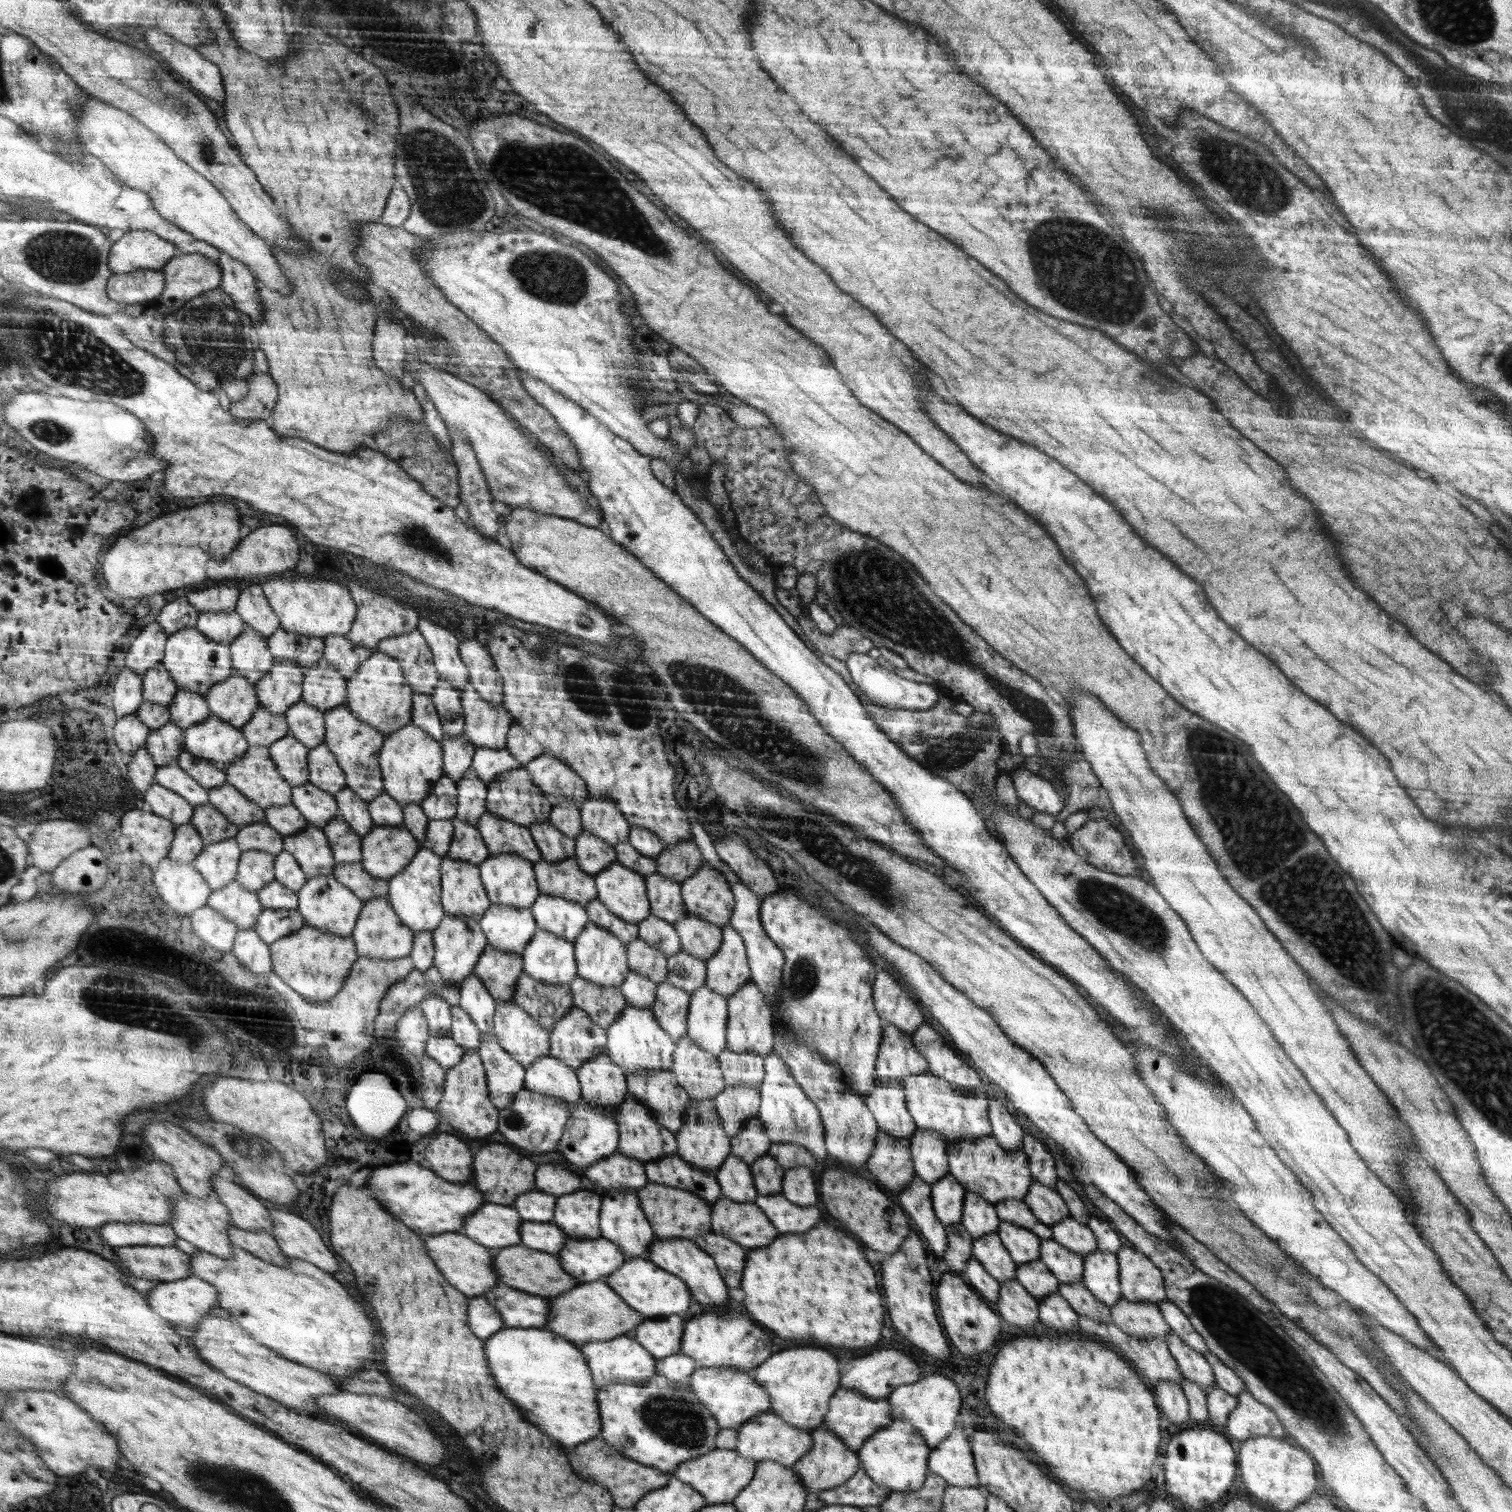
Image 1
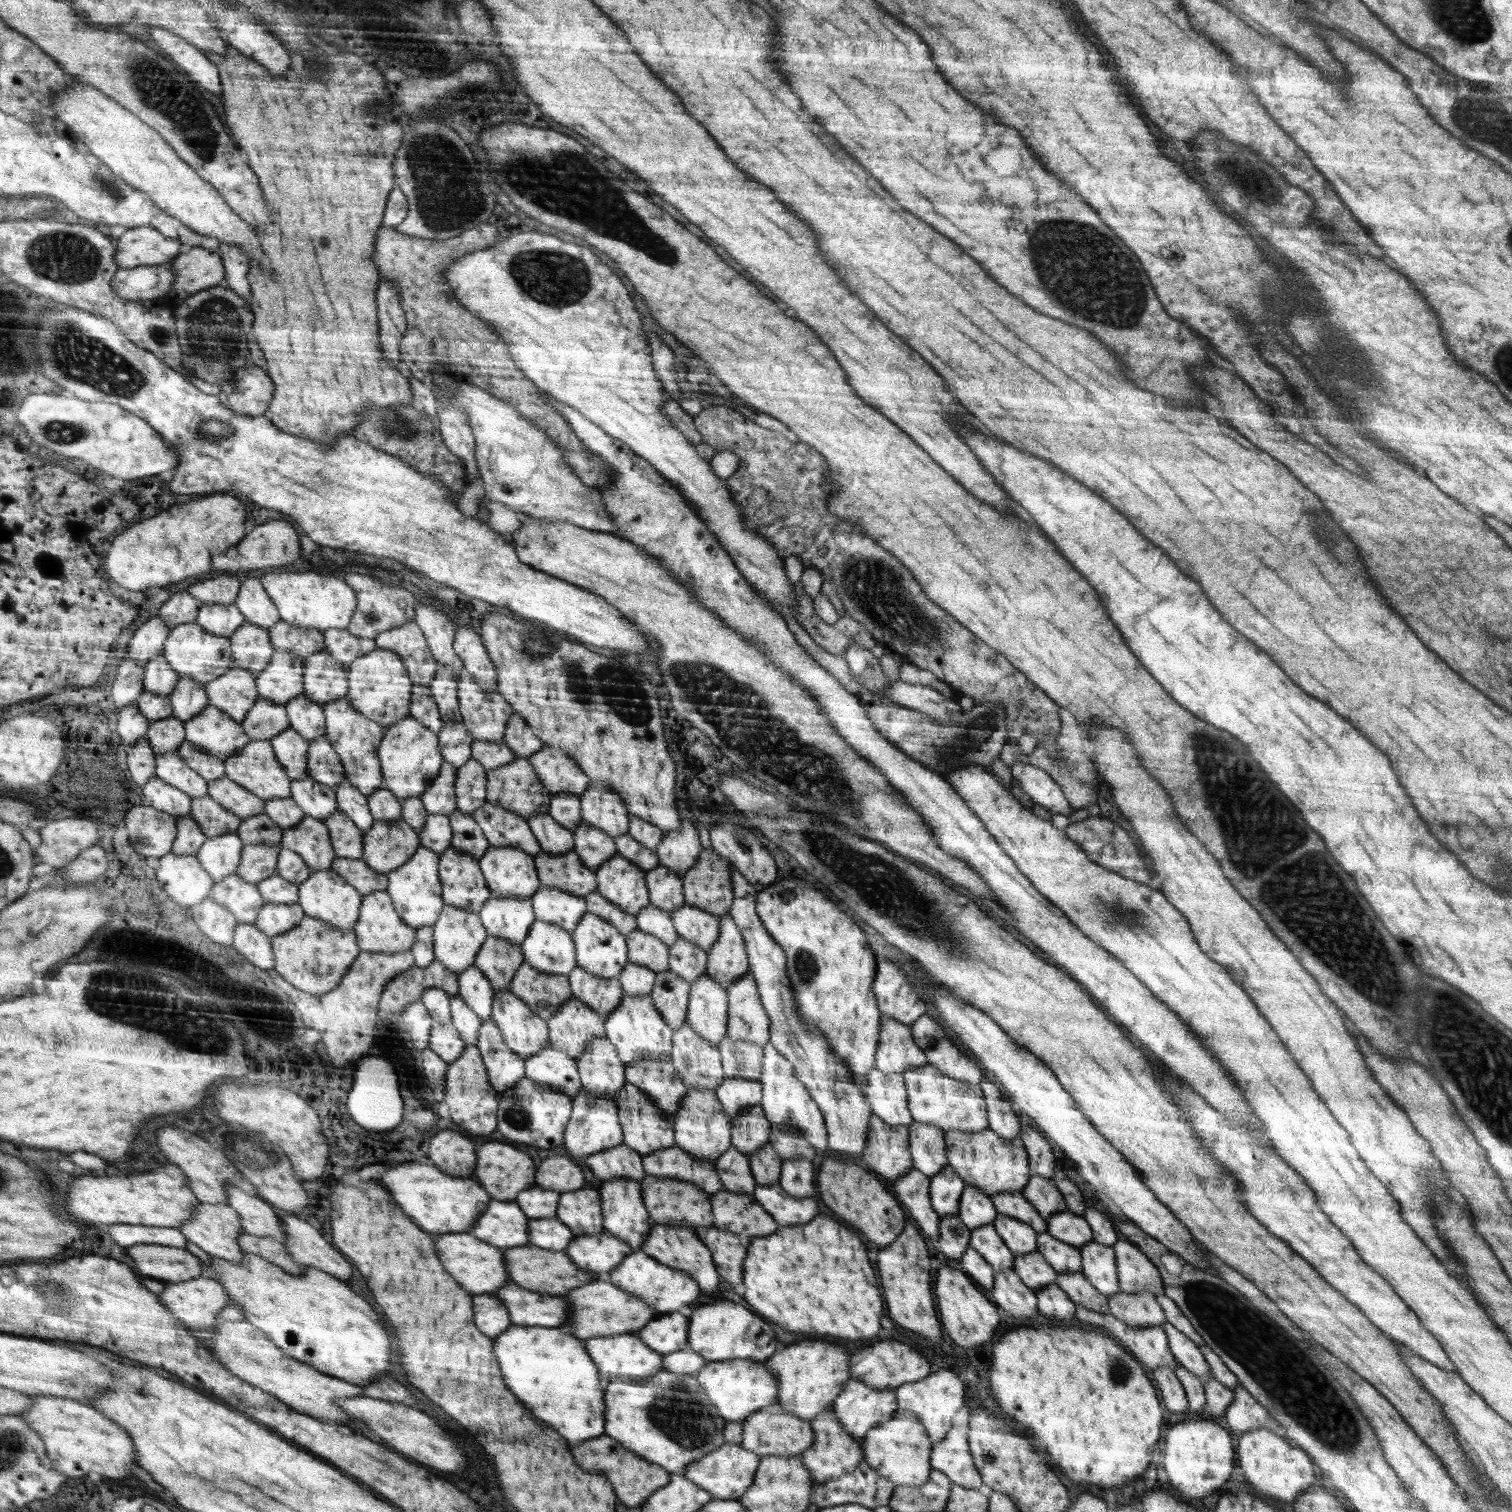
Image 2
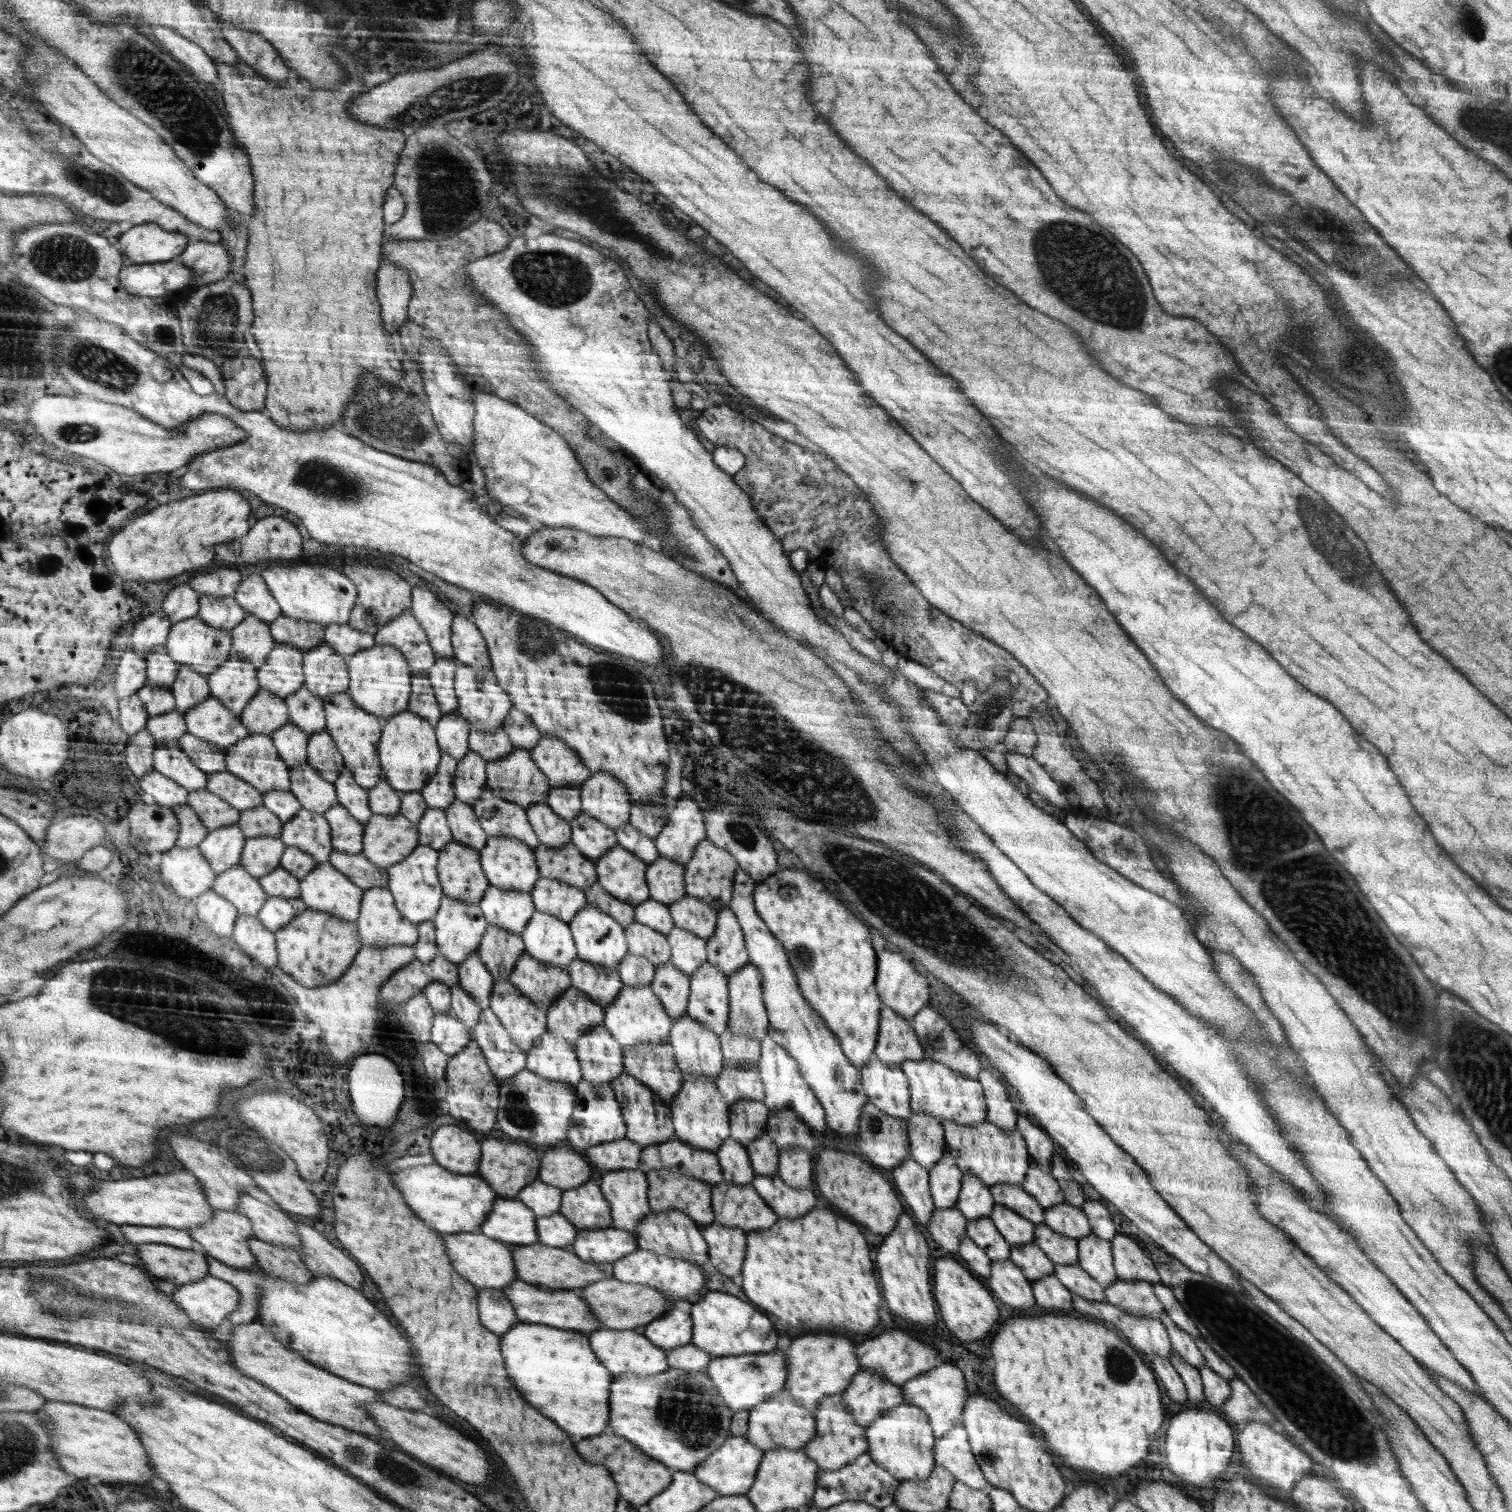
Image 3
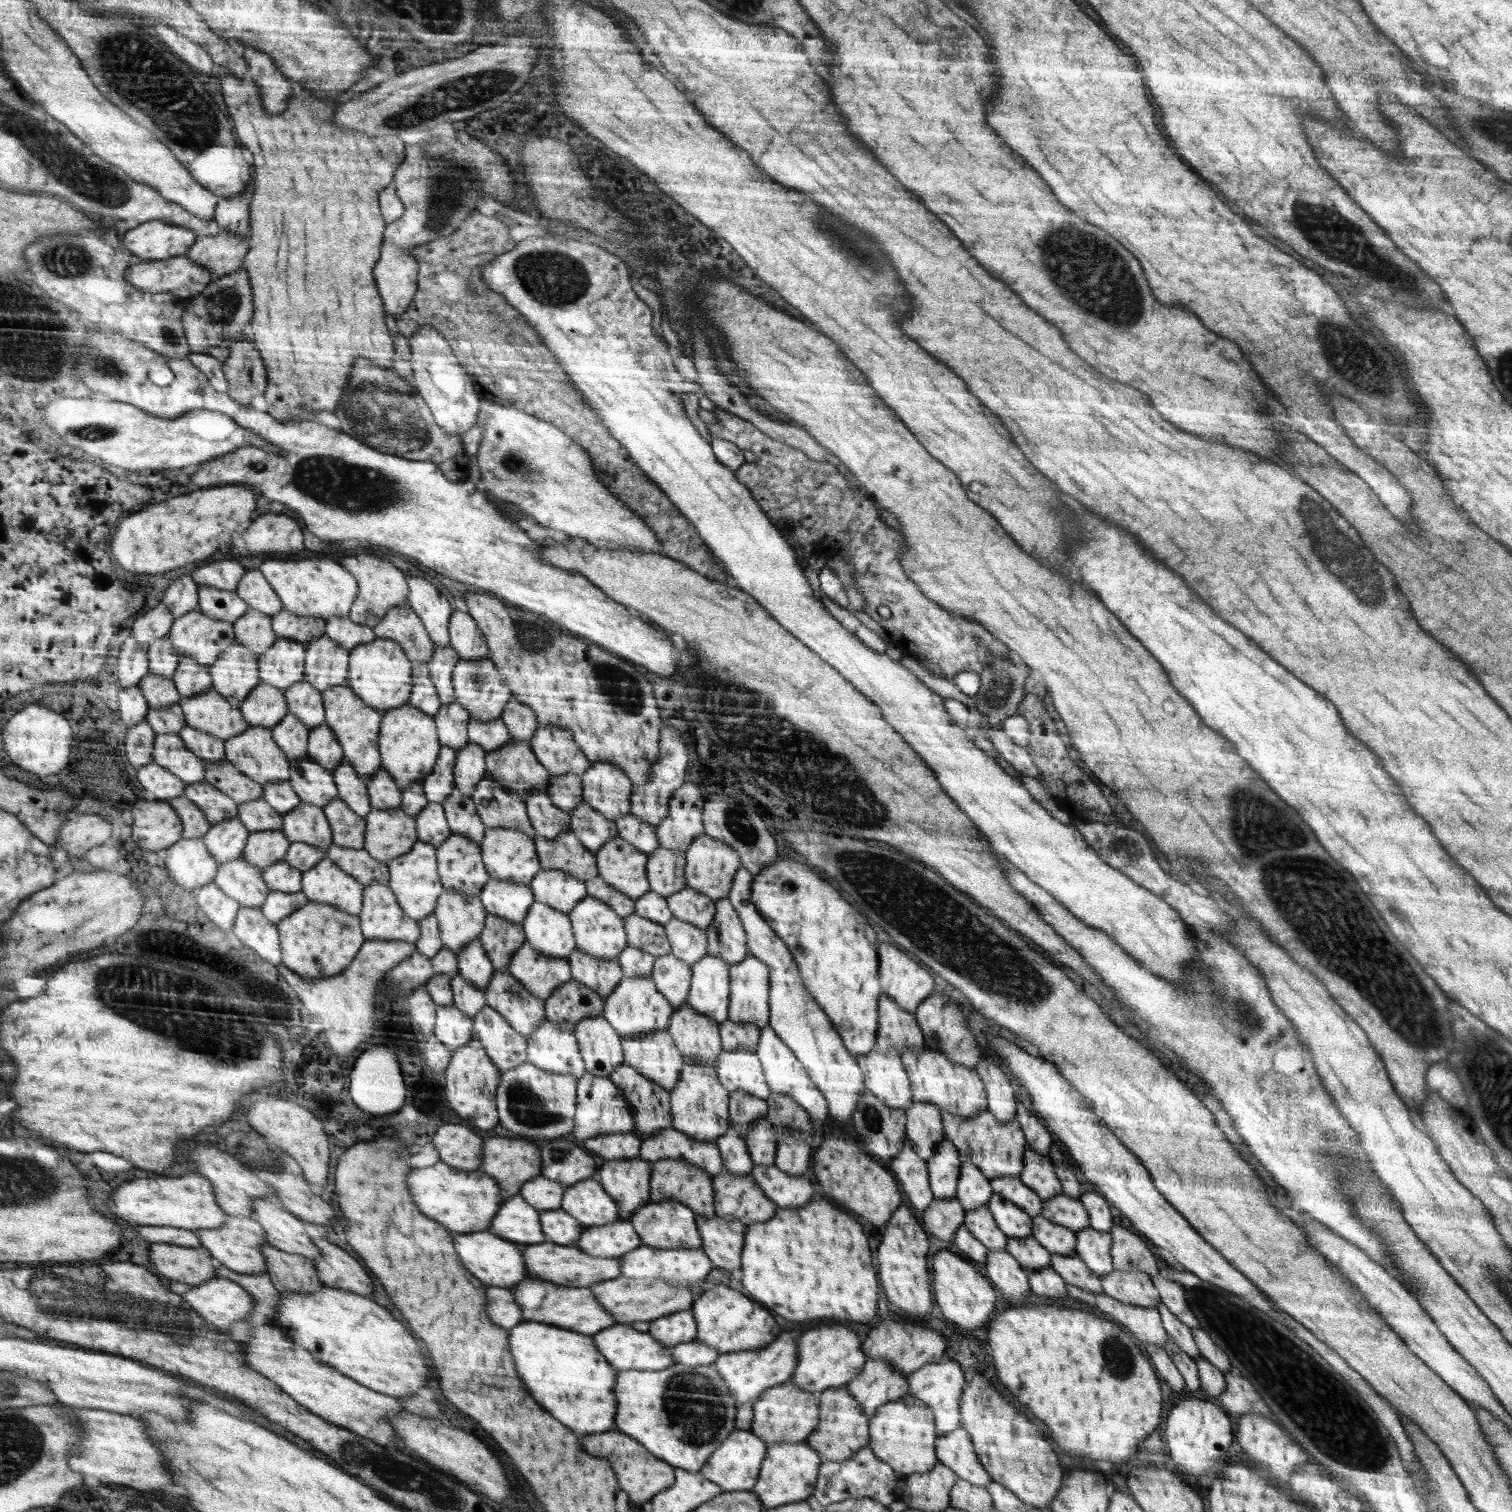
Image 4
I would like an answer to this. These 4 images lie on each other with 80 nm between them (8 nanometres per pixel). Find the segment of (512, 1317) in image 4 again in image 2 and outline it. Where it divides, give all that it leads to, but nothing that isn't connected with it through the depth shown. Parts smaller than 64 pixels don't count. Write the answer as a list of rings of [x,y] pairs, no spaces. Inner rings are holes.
[[[494,1293],[475,1296],[475,1326],[478,1327],[484,1335],[487,1335],[488,1338],[494,1340],[511,1327],[508,1310],[504,1308],[504,1303],[498,1300]]]

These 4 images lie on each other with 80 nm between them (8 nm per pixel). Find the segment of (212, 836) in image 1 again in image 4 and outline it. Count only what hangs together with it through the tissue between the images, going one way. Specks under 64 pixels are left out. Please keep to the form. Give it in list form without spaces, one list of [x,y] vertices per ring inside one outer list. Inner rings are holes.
[[[207,780],[196,785],[188,784],[185,794],[202,807],[212,826],[240,816],[239,802]]]

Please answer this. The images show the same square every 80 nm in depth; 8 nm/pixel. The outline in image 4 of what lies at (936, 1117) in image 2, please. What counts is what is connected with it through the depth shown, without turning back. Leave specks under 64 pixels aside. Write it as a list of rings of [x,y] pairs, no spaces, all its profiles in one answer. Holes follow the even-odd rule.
[[[924,1048],[922,1053],[902,1053],[901,1061],[906,1070],[914,1103],[934,1103],[937,1109],[950,1114],[970,1118],[987,1110],[987,1092],[976,1069],[955,1064],[938,1049]]]

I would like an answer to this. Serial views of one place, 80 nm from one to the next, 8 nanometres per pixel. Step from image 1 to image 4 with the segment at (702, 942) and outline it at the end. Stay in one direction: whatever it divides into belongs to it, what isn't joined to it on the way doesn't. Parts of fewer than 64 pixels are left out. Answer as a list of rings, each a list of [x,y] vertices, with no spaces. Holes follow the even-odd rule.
[[[686,888],[679,893],[672,894],[666,900],[674,918],[689,922],[697,929],[705,932],[708,925],[714,922],[717,913],[715,903],[699,891]]]

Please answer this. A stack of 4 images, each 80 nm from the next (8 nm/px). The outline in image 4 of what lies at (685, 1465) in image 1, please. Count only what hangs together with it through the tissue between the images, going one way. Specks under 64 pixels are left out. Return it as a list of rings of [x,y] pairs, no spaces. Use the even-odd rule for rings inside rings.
[[[735,1429],[714,1453],[708,1458],[707,1464],[699,1470],[704,1478],[721,1486],[726,1492],[750,1491],[754,1488],[762,1472],[763,1462],[766,1460],[768,1444],[764,1443],[758,1435],[752,1434],[751,1430]]]

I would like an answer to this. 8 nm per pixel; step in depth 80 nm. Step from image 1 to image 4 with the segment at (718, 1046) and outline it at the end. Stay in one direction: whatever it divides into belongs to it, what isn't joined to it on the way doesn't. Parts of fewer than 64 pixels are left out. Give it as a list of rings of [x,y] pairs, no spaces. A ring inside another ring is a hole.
[[[706,955],[691,968],[687,1001],[692,1008],[722,1024],[730,1018],[730,968],[723,959]]]

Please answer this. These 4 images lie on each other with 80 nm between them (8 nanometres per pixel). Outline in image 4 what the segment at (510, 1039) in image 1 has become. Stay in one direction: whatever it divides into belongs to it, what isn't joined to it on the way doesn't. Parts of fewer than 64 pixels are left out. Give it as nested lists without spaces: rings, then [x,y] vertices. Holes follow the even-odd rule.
[[[509,970],[494,971],[485,988],[485,1004],[497,1010],[527,1040],[546,1018],[546,1002],[527,989]]]

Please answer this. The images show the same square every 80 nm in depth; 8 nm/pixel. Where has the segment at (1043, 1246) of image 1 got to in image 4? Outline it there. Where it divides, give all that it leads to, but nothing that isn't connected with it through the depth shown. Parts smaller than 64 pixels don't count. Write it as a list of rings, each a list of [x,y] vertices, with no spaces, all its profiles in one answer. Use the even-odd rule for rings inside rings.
[[[1033,1216],[1032,1236],[1048,1250],[1049,1253],[1059,1253],[1065,1257],[1070,1257],[1072,1253],[1077,1253],[1077,1235],[1069,1228],[1064,1228],[1047,1218]]]

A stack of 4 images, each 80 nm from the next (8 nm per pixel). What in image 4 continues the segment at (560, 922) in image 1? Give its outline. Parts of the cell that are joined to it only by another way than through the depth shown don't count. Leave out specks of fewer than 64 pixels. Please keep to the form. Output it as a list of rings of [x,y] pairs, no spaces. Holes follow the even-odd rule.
[[[540,869],[533,879],[530,888],[535,902],[542,902],[568,915],[587,897],[586,884],[565,872]]]

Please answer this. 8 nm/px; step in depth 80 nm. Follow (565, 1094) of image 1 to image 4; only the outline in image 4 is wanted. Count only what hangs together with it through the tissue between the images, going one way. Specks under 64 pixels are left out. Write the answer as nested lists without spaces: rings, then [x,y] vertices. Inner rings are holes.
[[[547,1018],[527,1038],[527,1060],[551,1073],[580,1078],[587,1072],[575,1033]]]

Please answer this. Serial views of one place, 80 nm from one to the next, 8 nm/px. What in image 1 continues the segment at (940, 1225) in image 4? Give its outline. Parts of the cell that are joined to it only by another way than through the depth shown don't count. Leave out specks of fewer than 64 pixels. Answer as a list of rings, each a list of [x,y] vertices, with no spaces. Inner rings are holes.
[[[962,1223],[946,1225],[947,1249],[943,1259],[951,1272],[960,1272],[967,1268],[967,1262],[974,1253],[974,1239]]]

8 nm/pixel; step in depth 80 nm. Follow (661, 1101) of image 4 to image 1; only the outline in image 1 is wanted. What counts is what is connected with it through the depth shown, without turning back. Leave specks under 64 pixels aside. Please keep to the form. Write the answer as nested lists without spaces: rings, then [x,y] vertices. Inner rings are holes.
[[[628,1092],[627,1101],[620,1106],[619,1113],[615,1116],[619,1123],[619,1151],[629,1157],[638,1159],[642,1164],[666,1157],[678,1152],[678,1140],[675,1134],[653,1117],[654,1113],[636,1102],[633,1094]]]

